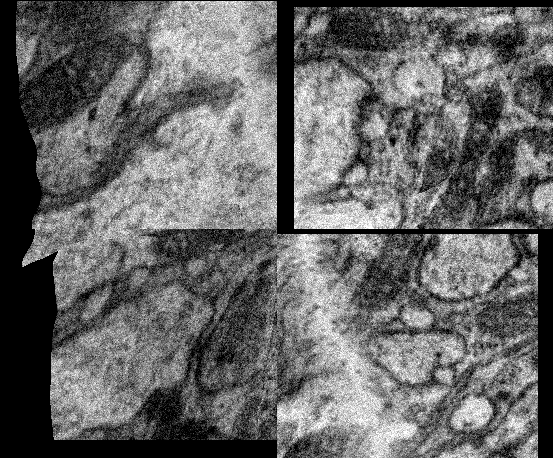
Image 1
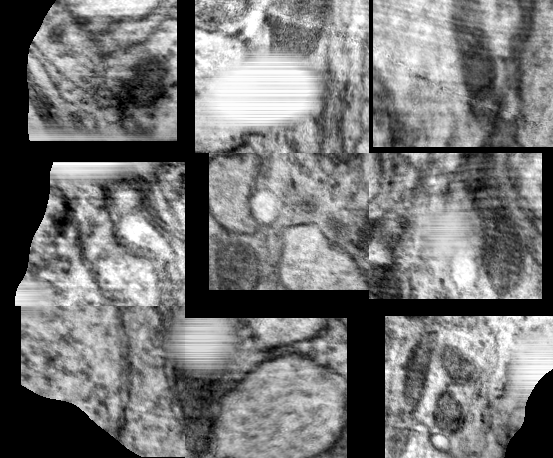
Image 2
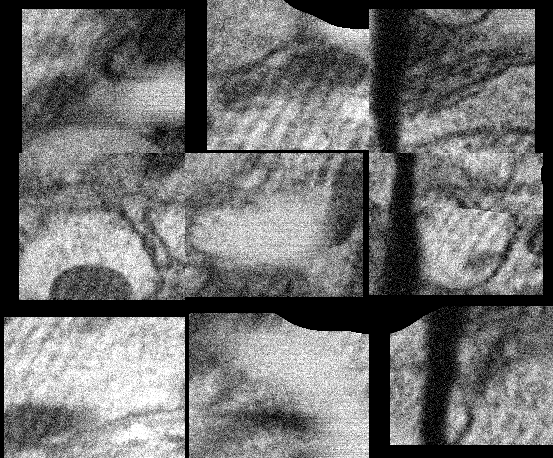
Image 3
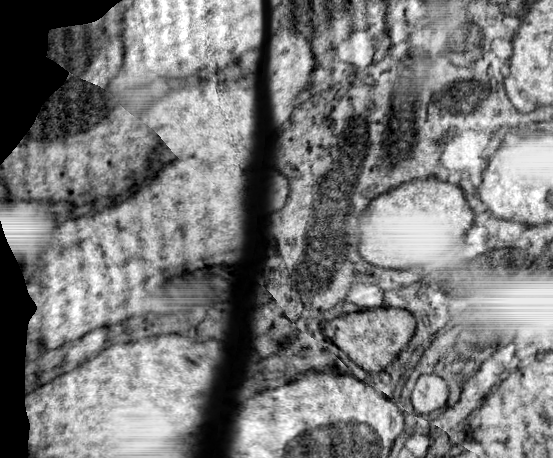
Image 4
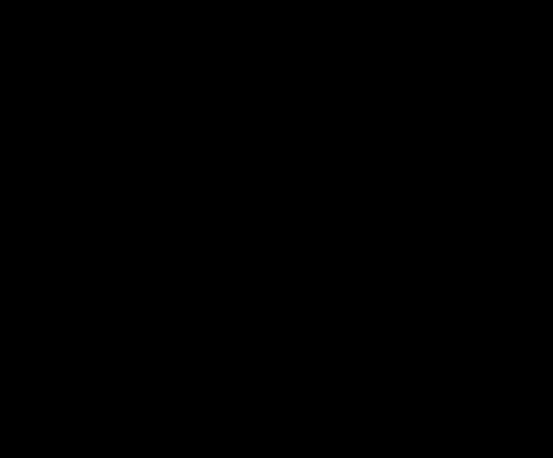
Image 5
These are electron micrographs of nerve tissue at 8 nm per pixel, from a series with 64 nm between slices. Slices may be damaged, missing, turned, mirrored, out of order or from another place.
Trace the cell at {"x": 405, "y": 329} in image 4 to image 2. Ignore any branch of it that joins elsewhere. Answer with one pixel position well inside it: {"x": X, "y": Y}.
{"x": 228, "y": 183}

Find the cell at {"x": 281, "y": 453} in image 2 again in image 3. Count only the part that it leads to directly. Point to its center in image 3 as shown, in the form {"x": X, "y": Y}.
{"x": 464, "y": 234}

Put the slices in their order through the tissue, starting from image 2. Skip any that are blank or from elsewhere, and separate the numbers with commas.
2, 3, 1, 4

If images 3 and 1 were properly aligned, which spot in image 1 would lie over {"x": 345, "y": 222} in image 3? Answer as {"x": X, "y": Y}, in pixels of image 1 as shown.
{"x": 460, "y": 199}

